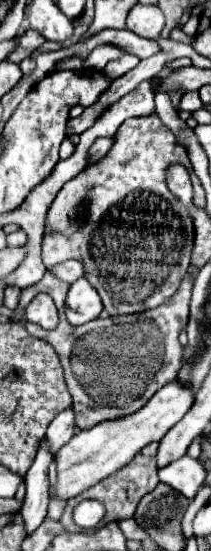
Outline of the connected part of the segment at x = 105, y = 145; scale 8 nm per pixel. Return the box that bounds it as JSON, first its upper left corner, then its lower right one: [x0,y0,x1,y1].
[89,139,111,163]

